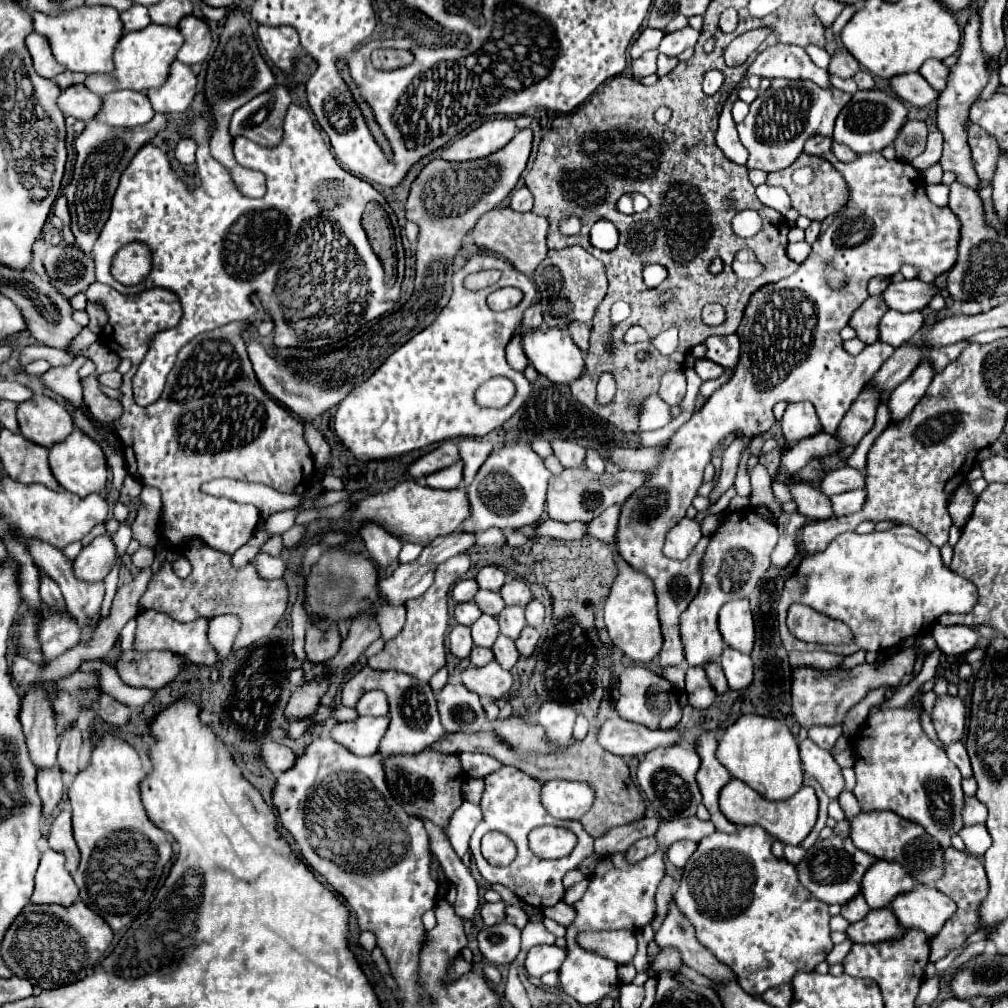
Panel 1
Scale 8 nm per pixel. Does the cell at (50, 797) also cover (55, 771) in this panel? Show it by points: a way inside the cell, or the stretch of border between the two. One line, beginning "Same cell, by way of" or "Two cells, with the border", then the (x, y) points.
Same cell, by way of (46, 789)

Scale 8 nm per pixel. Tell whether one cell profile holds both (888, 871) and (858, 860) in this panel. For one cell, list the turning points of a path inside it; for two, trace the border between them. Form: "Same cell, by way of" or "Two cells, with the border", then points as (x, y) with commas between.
Two cells, with the border (860, 893), (863, 874), (873, 865), (873, 862), (876, 862), (876, 860)

